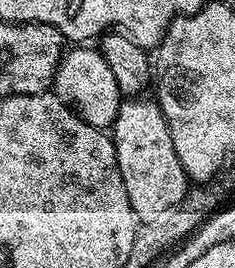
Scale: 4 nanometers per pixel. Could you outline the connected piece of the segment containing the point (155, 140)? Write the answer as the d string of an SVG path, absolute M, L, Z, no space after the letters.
M127 99L120 104L109 136L115 143L117 163L129 203L136 218L146 223L161 215L161 211L181 203L189 188L189 178L177 159L177 151L173 151L173 139L169 135L167 121L159 110L159 102L143 100Z

